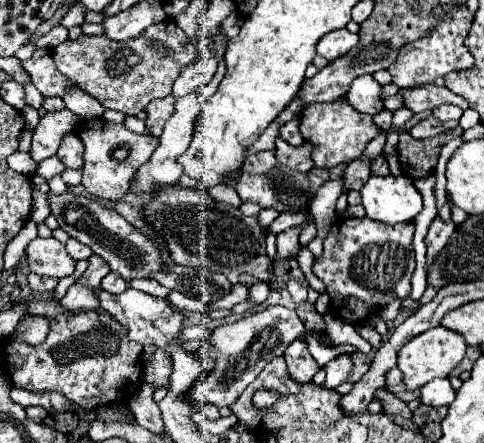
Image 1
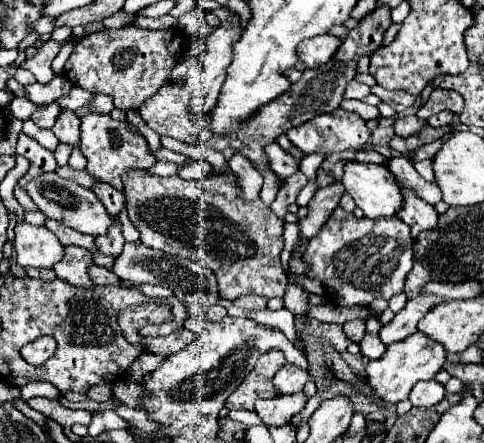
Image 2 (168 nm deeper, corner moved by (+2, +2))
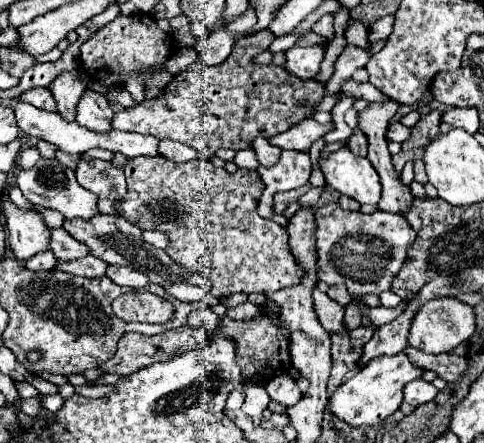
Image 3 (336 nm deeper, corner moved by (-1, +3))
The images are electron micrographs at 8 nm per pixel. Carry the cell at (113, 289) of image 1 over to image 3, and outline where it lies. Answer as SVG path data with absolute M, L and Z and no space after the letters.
M87 255L83 259L79 259L79 261L69 261L69 263L57 261L57 269L67 271L71 275L81 275L81 277L95 279L95 277L105 277L107 265L103 261L99 261L97 257L93 257L93 255Z

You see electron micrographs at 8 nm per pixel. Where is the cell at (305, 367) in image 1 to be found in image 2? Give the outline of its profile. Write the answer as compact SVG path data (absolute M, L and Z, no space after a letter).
M286 364L282 370L278 370L278 374L272 378L278 394L298 394L302 392L304 384L310 380L310 374L306 370L300 370L292 364Z

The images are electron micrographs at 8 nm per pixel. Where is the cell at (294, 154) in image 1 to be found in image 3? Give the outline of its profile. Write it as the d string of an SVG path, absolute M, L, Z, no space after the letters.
M259 137L259 139L253 141L253 149L255 149L257 159L259 159L259 163L263 167L275 165L279 161L279 157L281 157L281 149L275 147L275 145L269 145L269 141L263 139L263 137Z

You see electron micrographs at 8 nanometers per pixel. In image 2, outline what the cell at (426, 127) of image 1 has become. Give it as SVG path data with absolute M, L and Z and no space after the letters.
M406 114L406 116L396 118L396 122L394 122L394 132L396 132L396 136L408 138L408 136L416 134L424 124L426 124L424 120L420 120L420 118L412 116L412 114Z

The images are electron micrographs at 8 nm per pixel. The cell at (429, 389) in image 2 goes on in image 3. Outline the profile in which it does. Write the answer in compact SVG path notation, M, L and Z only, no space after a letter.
M423 379L407 383L407 389L403 389L403 391L405 391L405 403L409 403L413 407L423 405L427 401L433 401L439 393L439 389L433 383L427 383Z

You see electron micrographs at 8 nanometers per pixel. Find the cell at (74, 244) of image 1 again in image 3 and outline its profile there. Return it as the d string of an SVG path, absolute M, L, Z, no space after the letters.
M51 229L51 251L59 261L75 261L89 255L87 245L79 243L65 229Z

